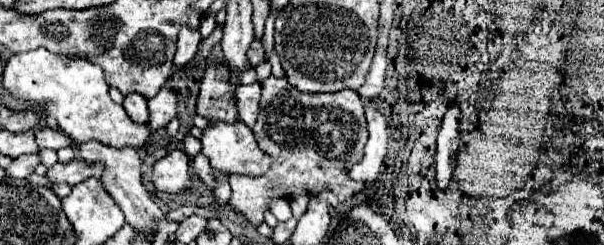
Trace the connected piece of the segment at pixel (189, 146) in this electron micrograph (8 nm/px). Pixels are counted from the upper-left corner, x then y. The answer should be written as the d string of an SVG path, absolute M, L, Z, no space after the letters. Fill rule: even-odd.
M187 135L187 137L185 137L185 141L183 141L183 151L193 159L193 157L201 151L201 141L199 141L199 139L195 139L193 135Z

